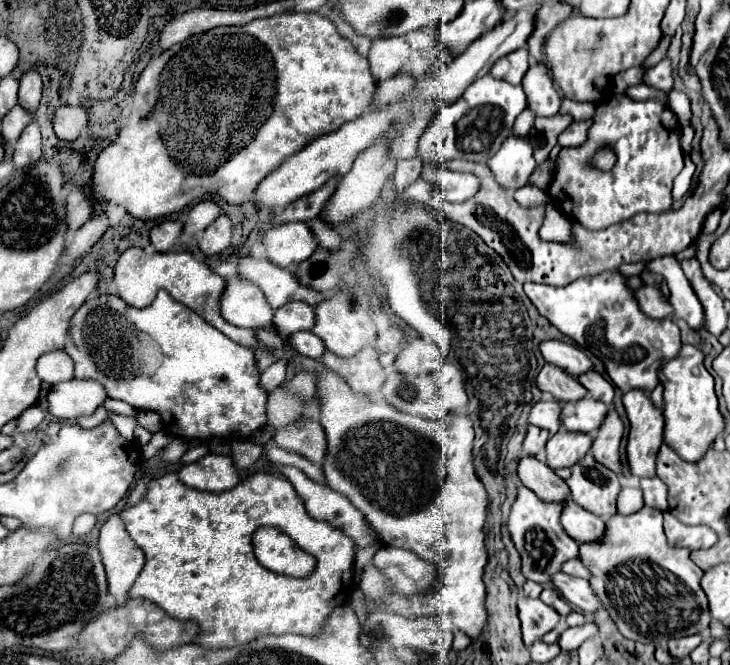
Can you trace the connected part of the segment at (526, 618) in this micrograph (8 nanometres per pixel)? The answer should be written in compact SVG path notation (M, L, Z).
M520 597L518 599L518 615L522 621L522 637L524 637L524 645L530 649L534 641L542 639L542 635L546 635L548 631L552 631L556 627L556 623L560 621L560 615L544 605L540 599L528 599L528 597Z

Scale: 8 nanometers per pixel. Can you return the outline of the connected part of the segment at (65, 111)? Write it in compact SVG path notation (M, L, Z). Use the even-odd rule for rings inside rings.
M62 105L54 113L54 133L58 139L74 141L82 129L88 123L88 115L82 107L72 107L72 105Z

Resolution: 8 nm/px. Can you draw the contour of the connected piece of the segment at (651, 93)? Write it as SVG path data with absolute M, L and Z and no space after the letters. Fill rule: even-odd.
M644 83L631 86L626 89L626 95L628 95L630 99L645 101L652 97L658 97L658 99L662 99L662 101L664 101L664 103L669 107L668 94L669 93L662 93L662 91L658 91L658 89L654 89L653 87L648 87L647 85L644 85Z

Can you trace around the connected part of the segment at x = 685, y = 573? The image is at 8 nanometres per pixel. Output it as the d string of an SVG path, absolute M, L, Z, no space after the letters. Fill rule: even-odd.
M642 507L640 511L632 515L614 515L606 521L604 535L598 543L584 543L580 545L578 559L584 563L584 567L590 571L588 583L592 583L592 589L596 591L596 597L604 605L604 609L610 613L612 621L616 623L618 631L640 643L650 643L652 637L684 637L702 633L708 629L710 613L706 595L700 587L702 569L696 567L690 561L688 549L678 549L668 545L664 529L662 529L662 511L654 507Z

